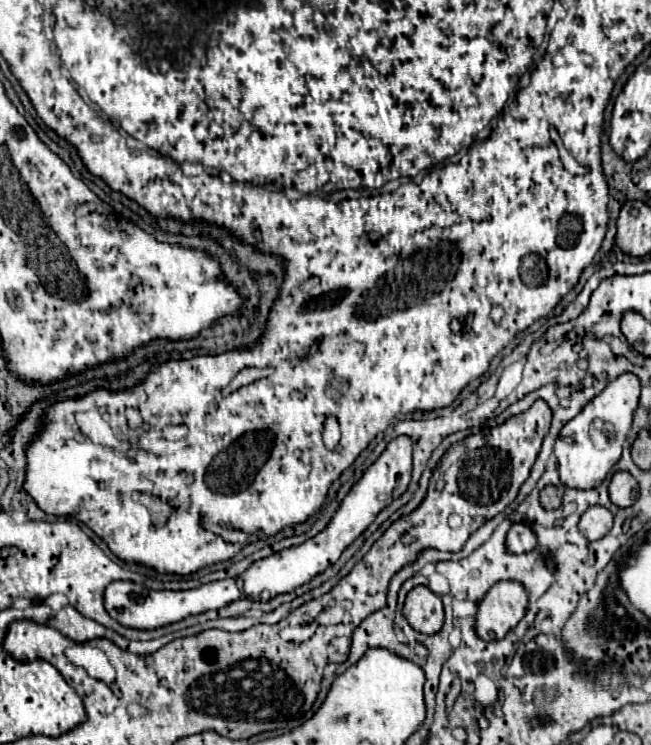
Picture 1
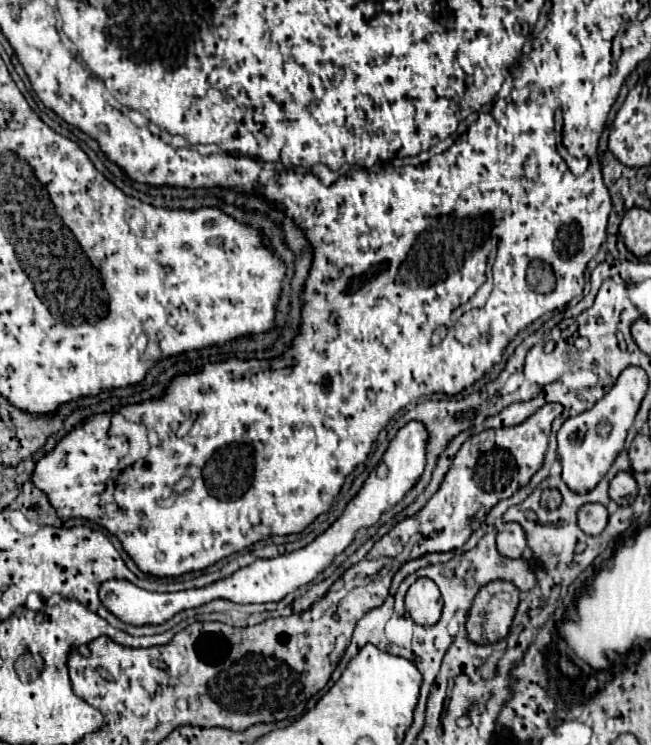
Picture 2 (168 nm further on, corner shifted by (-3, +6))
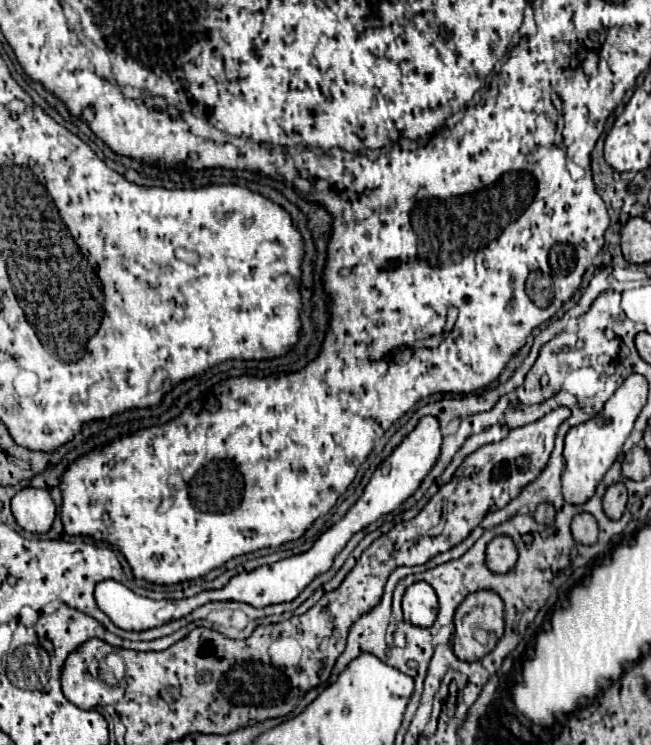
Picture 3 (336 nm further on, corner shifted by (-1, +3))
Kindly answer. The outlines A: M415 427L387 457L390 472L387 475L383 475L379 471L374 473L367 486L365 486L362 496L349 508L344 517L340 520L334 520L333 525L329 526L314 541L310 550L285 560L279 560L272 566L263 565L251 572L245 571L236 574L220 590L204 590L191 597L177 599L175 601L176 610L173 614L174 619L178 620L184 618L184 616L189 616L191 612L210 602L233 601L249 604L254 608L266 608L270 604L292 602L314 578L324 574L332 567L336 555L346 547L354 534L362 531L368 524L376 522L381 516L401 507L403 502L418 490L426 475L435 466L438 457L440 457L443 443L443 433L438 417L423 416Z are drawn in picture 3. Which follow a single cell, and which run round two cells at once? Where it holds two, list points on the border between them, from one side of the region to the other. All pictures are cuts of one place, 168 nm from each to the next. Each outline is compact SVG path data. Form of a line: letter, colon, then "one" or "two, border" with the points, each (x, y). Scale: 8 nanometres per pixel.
A: one

